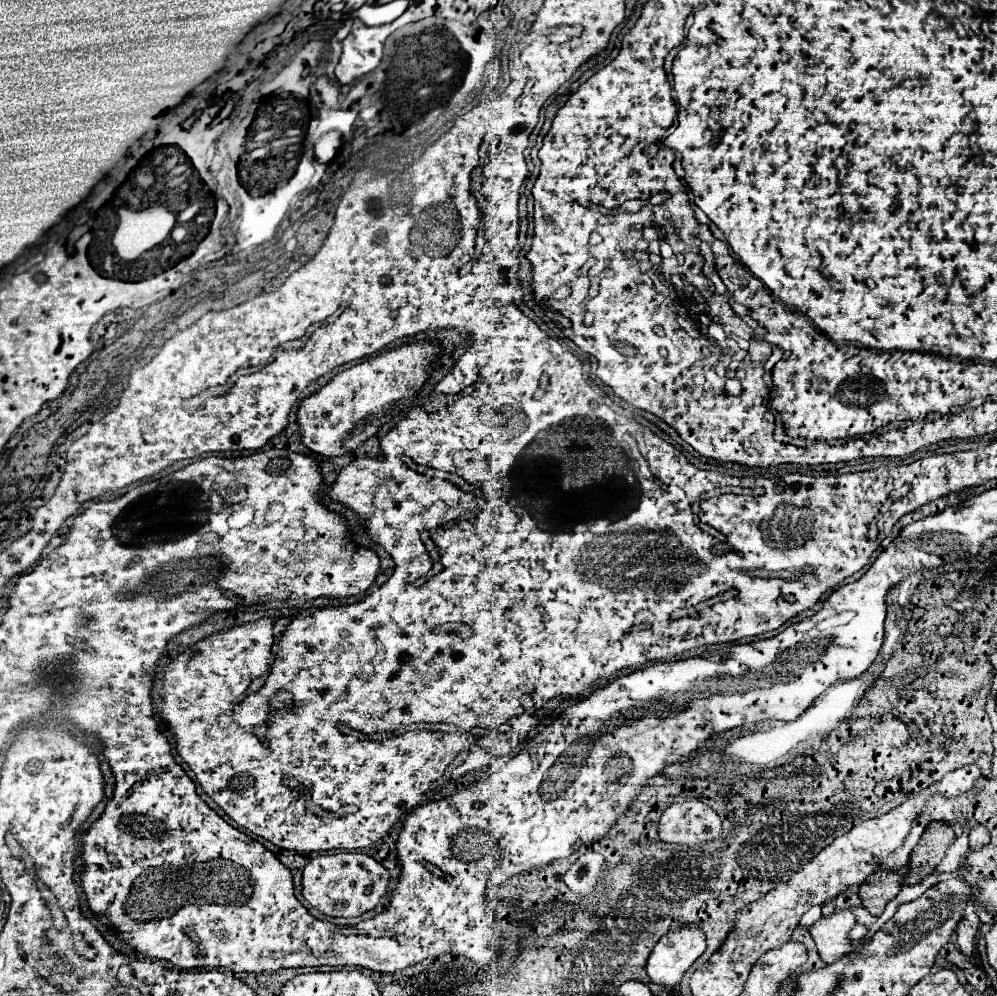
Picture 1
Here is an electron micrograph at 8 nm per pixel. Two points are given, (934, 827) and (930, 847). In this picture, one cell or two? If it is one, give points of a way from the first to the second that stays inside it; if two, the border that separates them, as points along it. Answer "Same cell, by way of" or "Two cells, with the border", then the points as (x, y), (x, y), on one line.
Same cell, by way of (934, 837)

